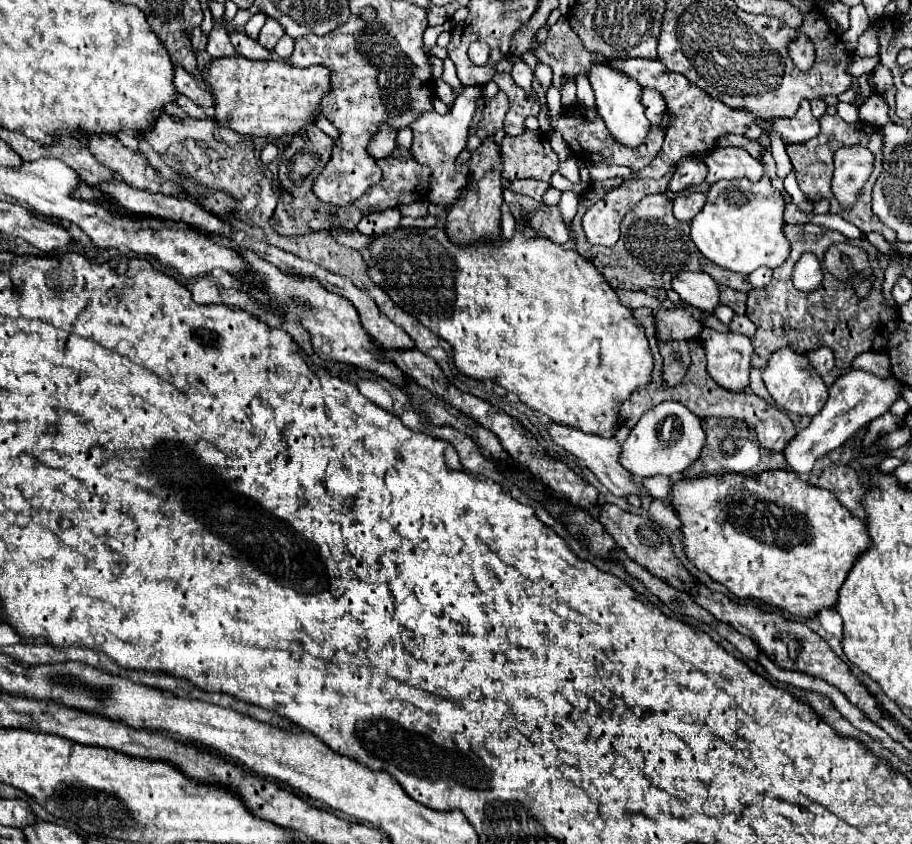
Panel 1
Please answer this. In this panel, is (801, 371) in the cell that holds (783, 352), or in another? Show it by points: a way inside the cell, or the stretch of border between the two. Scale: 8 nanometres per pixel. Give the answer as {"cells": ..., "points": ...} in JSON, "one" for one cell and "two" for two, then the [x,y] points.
{"cells":"one","points":[[799,375]]}

